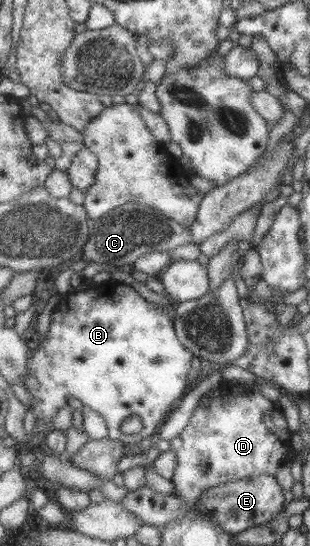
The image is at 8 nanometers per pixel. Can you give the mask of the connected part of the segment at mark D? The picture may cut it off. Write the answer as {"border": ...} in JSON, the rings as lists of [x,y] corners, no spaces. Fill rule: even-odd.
{"border":[[[255,379],[254,382],[236,382],[236,381],[225,381],[221,380],[217,388],[210,390],[205,395],[203,395],[198,401],[198,406],[196,407],[194,413],[191,416],[190,423],[182,430],[182,432],[175,436],[169,441],[164,447],[172,449],[178,457],[179,465],[177,466],[175,475],[172,477],[173,483],[175,484],[174,495],[180,497],[182,501],[186,501],[189,504],[190,501],[197,505],[204,493],[207,493],[212,487],[221,485],[231,481],[239,481],[241,479],[248,479],[249,477],[254,477],[257,475],[263,475],[267,473],[269,475],[277,475],[277,469],[279,465],[283,465],[289,459],[289,449],[291,449],[291,429],[289,429],[289,423],[287,423],[287,415],[283,413],[278,402],[273,402],[271,399],[267,399],[257,385]],[[202,463],[206,463],[208,466],[207,471],[201,470]]]}

